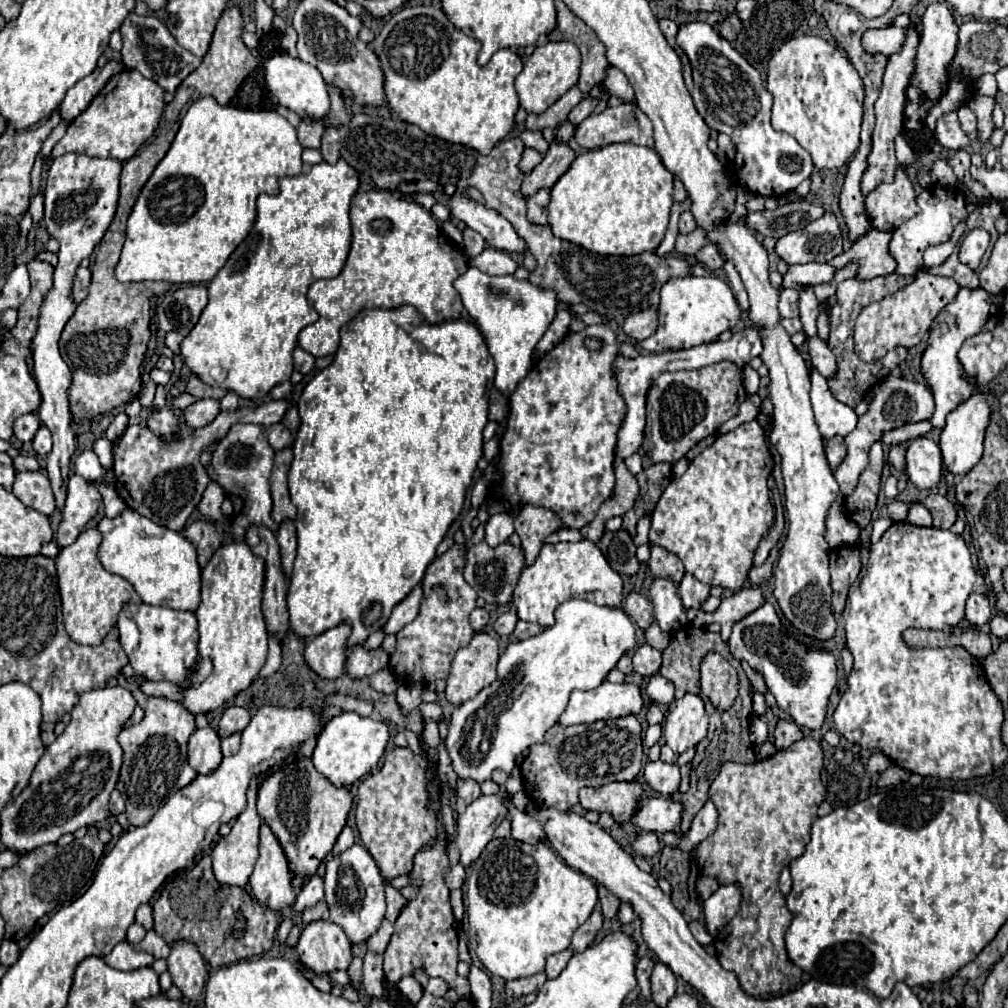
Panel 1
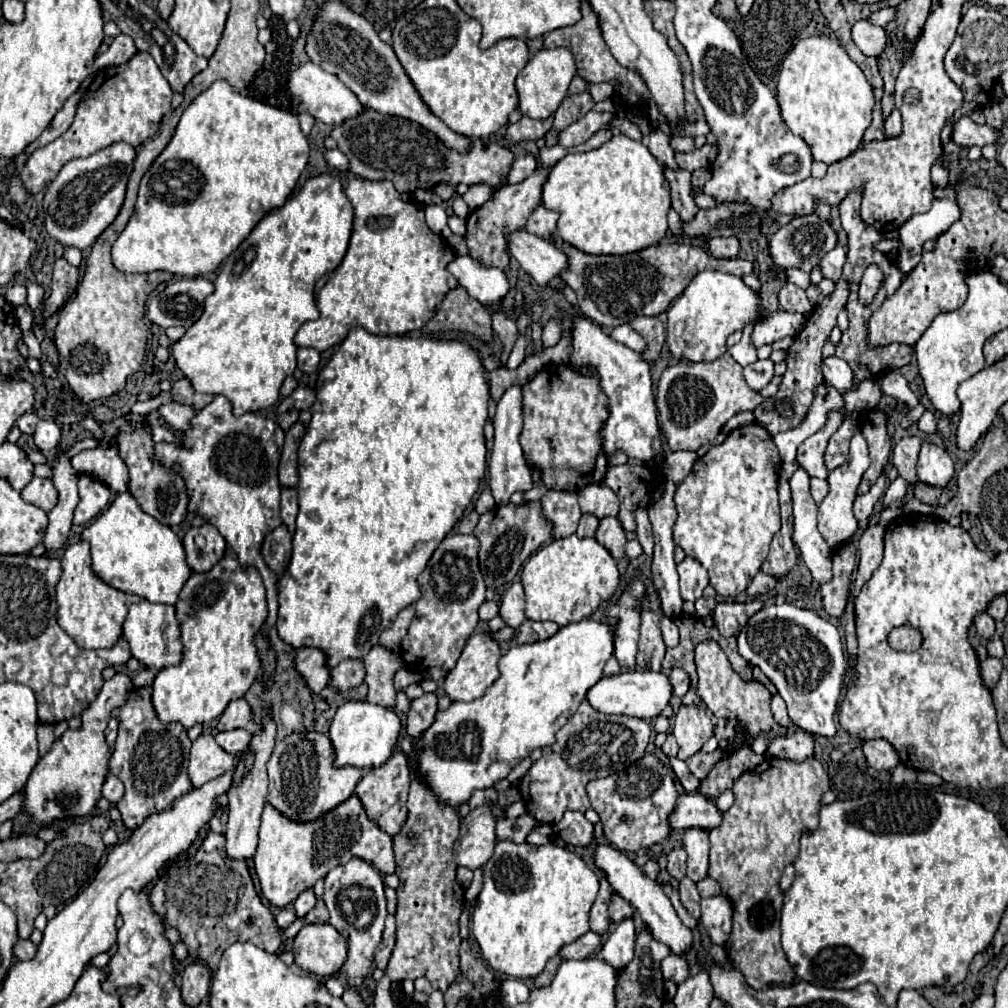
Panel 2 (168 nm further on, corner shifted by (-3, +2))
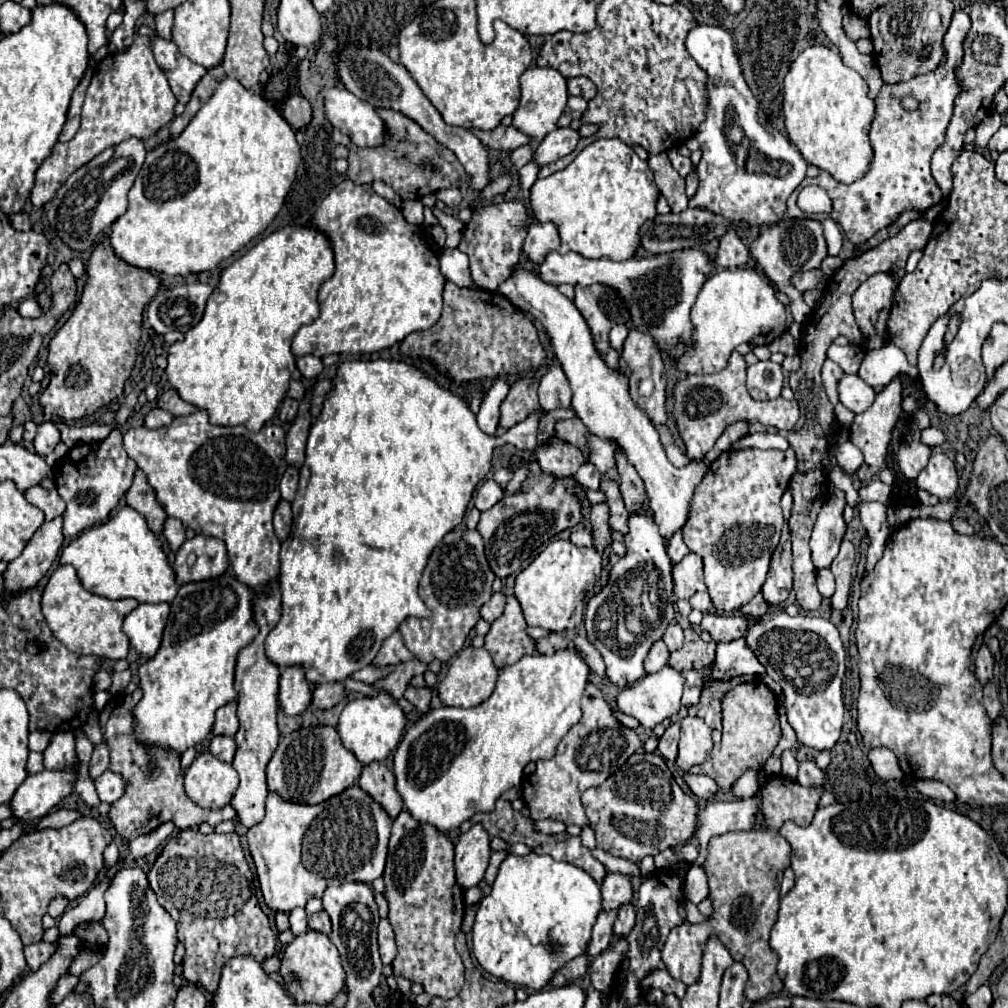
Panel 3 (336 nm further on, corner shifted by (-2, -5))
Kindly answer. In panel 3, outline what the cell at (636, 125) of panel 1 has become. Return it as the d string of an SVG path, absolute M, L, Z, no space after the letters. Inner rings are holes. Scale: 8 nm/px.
M560 127L560 129L554 129L552 133L548 133L544 137L544 141L538 145L538 149L534 151L534 161L544 167L544 165L550 165L558 159L562 159L564 155L572 153L576 143L578 143L580 135L578 131L570 129L570 127Z

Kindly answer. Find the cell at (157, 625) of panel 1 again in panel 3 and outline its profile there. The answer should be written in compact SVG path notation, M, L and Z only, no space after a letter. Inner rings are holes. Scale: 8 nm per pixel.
M142 603L124 619L124 633L142 657L152 657L160 647L160 637L170 613L168 603Z

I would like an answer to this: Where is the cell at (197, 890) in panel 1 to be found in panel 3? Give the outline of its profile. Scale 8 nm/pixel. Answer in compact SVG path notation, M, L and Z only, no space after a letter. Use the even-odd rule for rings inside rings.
M196 829L180 831L176 837L168 839L162 853L156 857L148 871L150 885L154 893L158 895L158 903L172 915L172 919L178 925L178 941L184 943L184 977L204 987L208 993L214 993L218 989L218 979L222 975L222 967L226 965L226 959L232 959L234 955L252 955L258 961L264 961L274 955L276 951L276 933L270 927L270 921L266 913L260 909L256 895L252 893L252 871L244 859L244 851L240 845L238 833L212 833L202 835Z

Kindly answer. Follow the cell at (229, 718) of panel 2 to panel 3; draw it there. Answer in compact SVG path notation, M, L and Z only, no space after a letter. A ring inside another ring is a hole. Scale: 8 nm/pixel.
M230 701L226 705L222 705L216 711L216 721L212 727L214 735L228 735L234 737L238 731L238 717L236 717L236 701Z

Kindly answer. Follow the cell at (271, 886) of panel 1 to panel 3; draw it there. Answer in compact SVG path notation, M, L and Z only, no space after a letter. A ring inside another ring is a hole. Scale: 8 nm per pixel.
M358 783L318 805L290 803L278 793L268 793L264 819L246 831L248 849L258 873L264 903L274 911L290 913L296 907L304 907L312 897L322 897L328 885L342 885L348 881L372 883L384 873L390 827L390 815L378 801L370 799L370 795L366 795Z

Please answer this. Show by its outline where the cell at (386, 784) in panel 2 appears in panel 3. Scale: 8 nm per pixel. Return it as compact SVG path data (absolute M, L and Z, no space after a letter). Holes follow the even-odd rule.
M374 761L374 763L364 765L358 785L368 795L372 795L388 811L388 815L392 819L398 817L398 813L402 811L402 799L394 785L394 773L384 763Z

